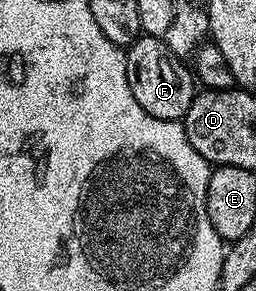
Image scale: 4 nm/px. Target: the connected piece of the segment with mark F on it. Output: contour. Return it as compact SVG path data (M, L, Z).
M141 35L126 49L126 82L130 82L130 91L138 106L154 118L183 121L190 102L196 97L198 85L189 65L181 57L175 56L158 38Z

